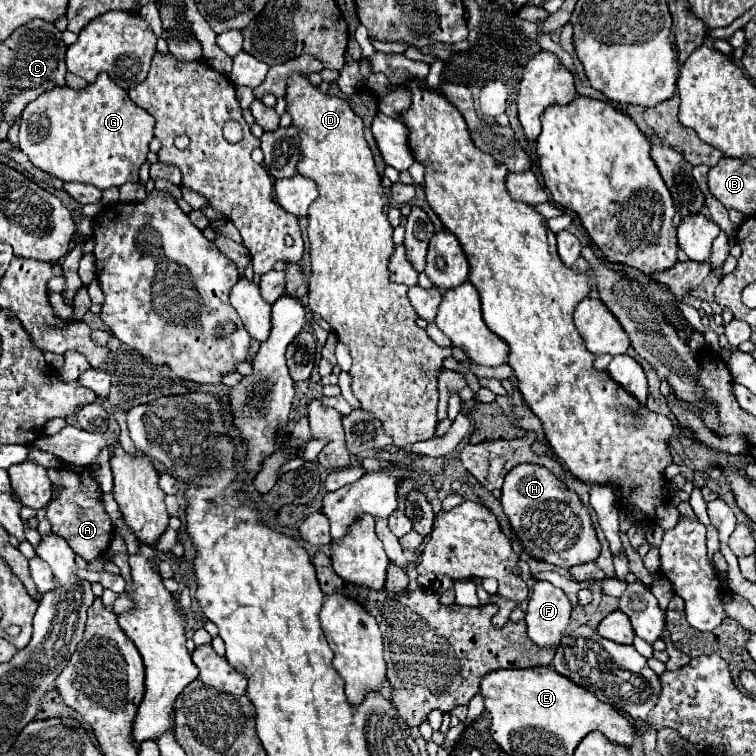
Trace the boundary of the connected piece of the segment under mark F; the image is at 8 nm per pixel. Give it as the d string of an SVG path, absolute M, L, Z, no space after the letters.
M538 580L532 588L526 612L528 636L544 648L558 648L570 624L572 604L568 596L550 582Z

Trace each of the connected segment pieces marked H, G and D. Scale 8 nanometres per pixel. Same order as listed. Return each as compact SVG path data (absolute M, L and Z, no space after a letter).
M520 464L512 468L512 472L508 472L504 478L500 502L518 540L524 544L524 548L528 548L528 552L532 552L536 560L560 568L572 568L598 558L600 542L588 510L580 502L578 494L568 490L566 484L544 466Z
M100 74L94 84L88 84L84 90L74 90L70 86L56 86L36 100L32 100L22 110L20 124L20 150L28 154L30 162L40 170L64 180L64 182L82 182L92 184L100 190L122 186L126 182L138 182L140 166L146 162L148 144L154 138L154 120L140 106L132 104L126 90L114 84L106 74Z
M292 74L286 92L286 110L292 116L292 124L300 128L300 148L304 158L298 162L298 172L312 178L318 186L318 200L308 210L308 238L312 276L308 290L310 310L326 320L336 332L338 340L350 350L352 356L352 392L360 400L362 408L374 414L382 422L382 430L394 440L396 446L408 442L430 440L436 430L436 406L438 406L438 376L442 364L452 356L452 346L438 346L424 328L416 324L418 316L406 296L406 286L390 282L388 260L392 258L392 224L388 220L388 196L380 184L380 176L374 166L372 152L364 138L362 118L352 112L346 100L338 96L322 94L314 88L306 76Z

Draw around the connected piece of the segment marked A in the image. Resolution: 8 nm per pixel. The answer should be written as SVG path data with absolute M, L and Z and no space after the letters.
M62 460L56 468L48 468L48 476L54 486L54 498L46 508L46 518L52 524L52 532L62 536L70 544L70 548L88 562L106 554L106 550L110 548L110 540L114 536L110 514L104 510L100 484L96 482L92 472L94 470L90 466L76 468L64 464Z

